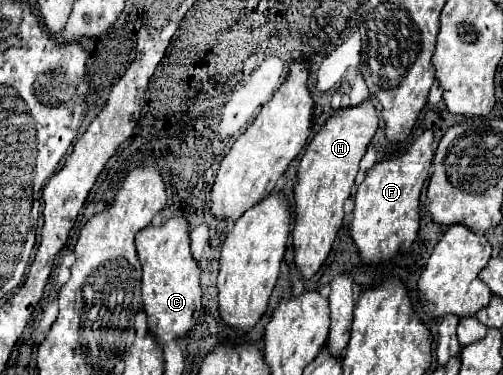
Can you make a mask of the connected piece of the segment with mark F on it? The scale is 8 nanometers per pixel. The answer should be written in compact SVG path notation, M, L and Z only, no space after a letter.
M423 130L423 134L407 148L405 154L381 160L365 172L355 196L351 222L351 236L363 262L377 264L411 248L419 230L419 196L429 176L433 154L433 132Z

